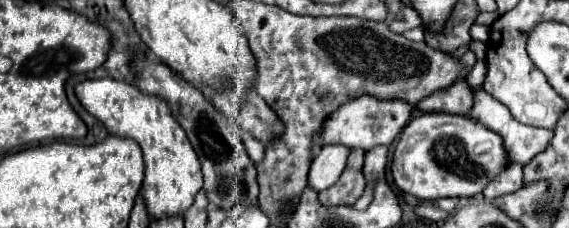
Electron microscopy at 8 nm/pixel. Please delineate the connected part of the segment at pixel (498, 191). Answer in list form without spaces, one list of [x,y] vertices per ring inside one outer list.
[[[510,161],[508,167],[504,167],[504,171],[500,171],[500,175],[496,175],[496,179],[492,179],[492,183],[488,183],[488,187],[484,187],[484,199],[496,199],[500,195],[508,195],[518,191],[520,187],[524,187],[522,181],[522,165]]]

